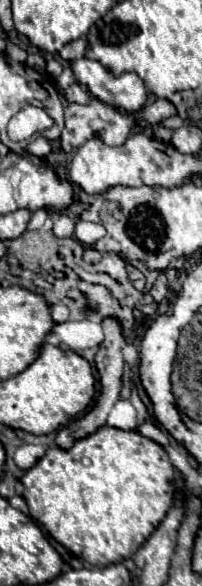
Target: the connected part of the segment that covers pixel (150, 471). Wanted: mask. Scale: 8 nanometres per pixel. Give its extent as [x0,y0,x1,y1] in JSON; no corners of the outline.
[21,427,177,567]

